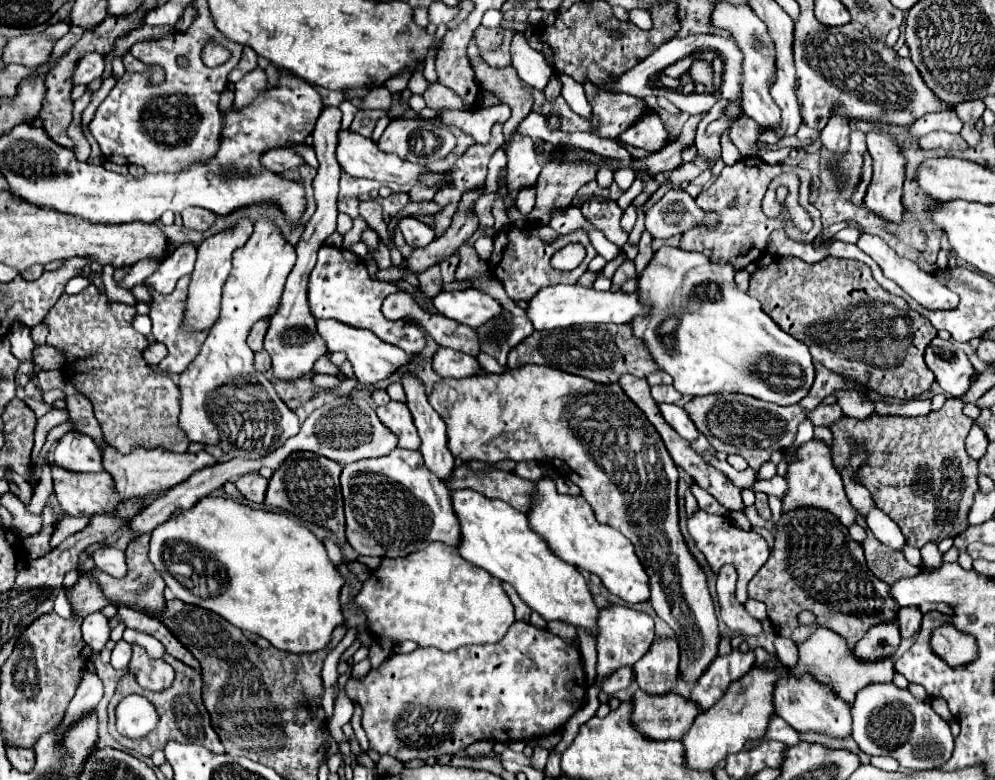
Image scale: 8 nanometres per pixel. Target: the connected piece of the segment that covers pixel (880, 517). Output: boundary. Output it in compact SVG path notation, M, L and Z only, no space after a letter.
M871 508L867 512L867 524L869 524L869 530L873 532L873 536L877 540L881 540L883 544L895 548L895 550L901 550L905 546L905 538L899 530L899 526L895 522L891 522L891 518L881 512L879 508Z

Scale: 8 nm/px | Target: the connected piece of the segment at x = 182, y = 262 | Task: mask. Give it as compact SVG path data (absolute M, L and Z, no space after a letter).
M191 244L179 246L143 284L161 294L171 294L175 290L177 280L193 272L195 256L197 256L197 250Z

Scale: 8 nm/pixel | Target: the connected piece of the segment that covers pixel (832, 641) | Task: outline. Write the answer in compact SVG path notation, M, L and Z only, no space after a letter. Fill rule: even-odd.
M817 626L817 630L801 644L797 644L799 650L799 658L797 658L797 666L789 668L791 676L803 676L809 674L815 682L829 686L843 702L853 704L855 702L855 694L875 683L890 683L893 680L895 669L891 658L883 658L877 662L863 662L855 656L855 652L847 646L845 638L839 636L837 632L831 632L825 626Z

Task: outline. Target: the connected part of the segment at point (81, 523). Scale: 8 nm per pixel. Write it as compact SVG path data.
M65 516L65 518L57 524L57 528L55 528L53 536L51 536L51 546L55 548L55 546L57 546L59 542L63 542L67 536L71 536L71 534L75 534L75 532L83 530L83 528L87 526L87 522L89 522L89 518L87 518L87 516L81 516L81 518Z

